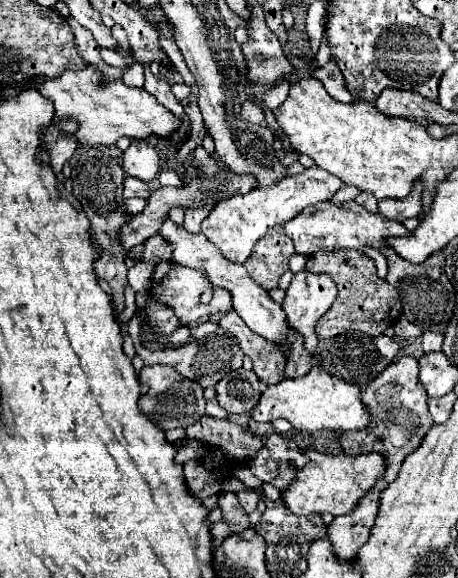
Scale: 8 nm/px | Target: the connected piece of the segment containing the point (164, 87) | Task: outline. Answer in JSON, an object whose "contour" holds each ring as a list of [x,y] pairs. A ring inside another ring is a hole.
{"contour":[[[150,64],[144,66],[144,74],[146,74],[146,90],[148,90],[152,96],[156,96],[162,106],[166,106],[166,108],[168,108],[172,114],[176,114],[178,118],[182,116],[182,120],[186,122],[188,116],[184,114],[182,104],[180,104],[180,102],[176,100],[176,96],[172,94],[170,82],[168,82],[166,78],[156,78],[156,76],[150,72]]]}

